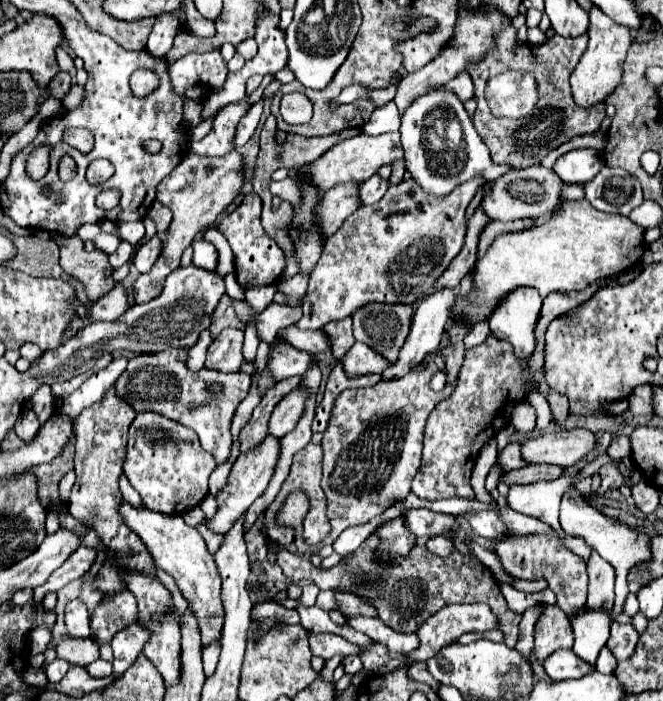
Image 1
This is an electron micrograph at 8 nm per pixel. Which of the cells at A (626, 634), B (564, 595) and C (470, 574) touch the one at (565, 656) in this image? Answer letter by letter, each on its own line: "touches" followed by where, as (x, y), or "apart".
A: apart
B: apart
C: apart

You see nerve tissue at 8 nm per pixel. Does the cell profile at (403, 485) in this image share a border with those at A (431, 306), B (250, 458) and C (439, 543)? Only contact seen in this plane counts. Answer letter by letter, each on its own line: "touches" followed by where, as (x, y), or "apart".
A: touches (396, 379)
B: apart
C: apart

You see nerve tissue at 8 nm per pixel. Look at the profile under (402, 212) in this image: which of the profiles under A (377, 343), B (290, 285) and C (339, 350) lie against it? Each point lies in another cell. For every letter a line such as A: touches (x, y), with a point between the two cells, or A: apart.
A: touches (379, 302)
B: touches (307, 284)
C: touches (334, 320)

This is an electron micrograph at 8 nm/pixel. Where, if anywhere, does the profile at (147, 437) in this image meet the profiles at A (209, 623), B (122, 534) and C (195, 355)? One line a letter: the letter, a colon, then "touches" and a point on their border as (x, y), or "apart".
A: touches (162, 513)
B: touches (127, 443)
C: apart

